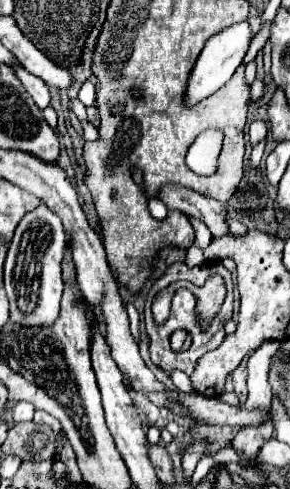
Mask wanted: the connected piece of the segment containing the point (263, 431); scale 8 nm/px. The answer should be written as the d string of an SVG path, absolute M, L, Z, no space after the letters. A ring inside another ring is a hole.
M270 419L258 423L258 425L244 425L240 427L240 431L236 433L232 447L242 455L242 465L248 467L252 465L252 457L258 453L258 449L264 445L264 441L268 437L272 437L274 433L274 425Z

